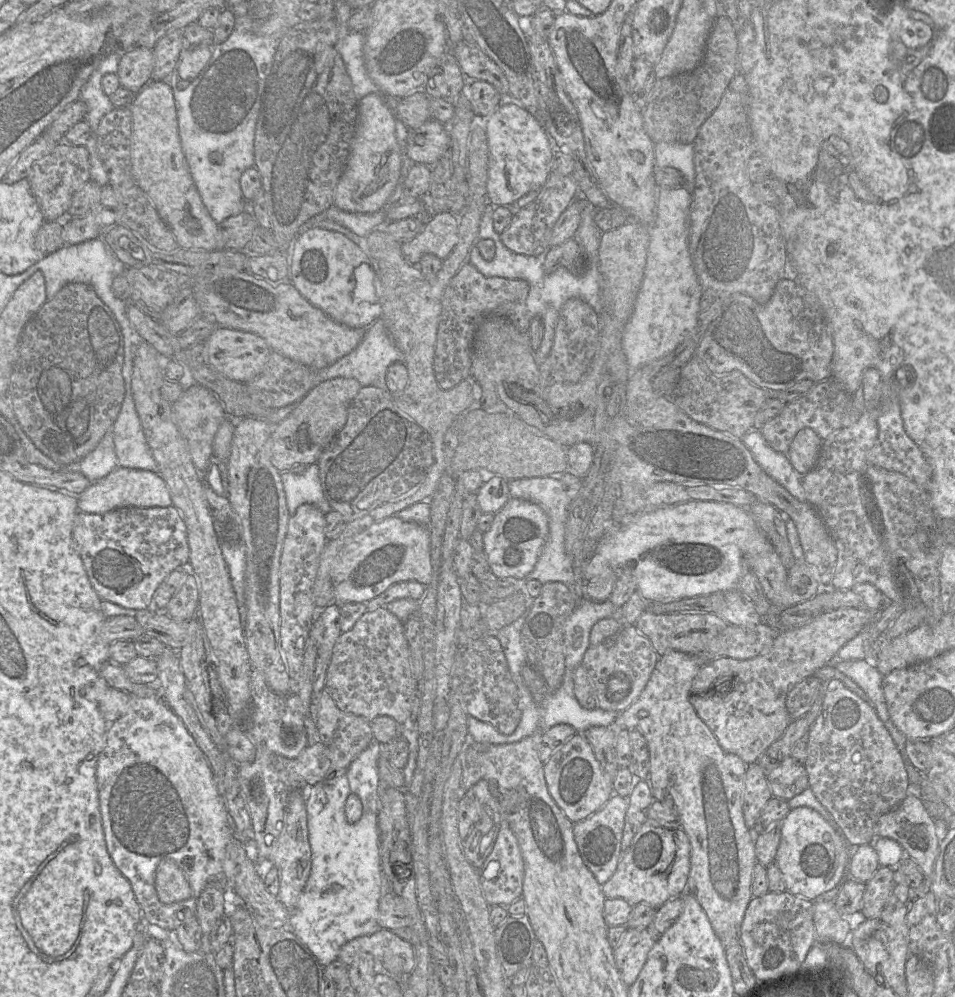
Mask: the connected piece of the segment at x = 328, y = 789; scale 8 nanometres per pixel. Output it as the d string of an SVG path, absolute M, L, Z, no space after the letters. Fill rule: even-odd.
M373 741L352 761L345 773L331 774L311 788L300 790L306 799L312 868L297 907L291 911L289 927L314 953L323 967L338 959L341 947L347 942L381 929L377 921L379 901L384 894L377 826L380 782L377 762L381 755L382 744ZM351 792L360 798L363 806L362 816L356 823L349 823L345 816L345 803Z

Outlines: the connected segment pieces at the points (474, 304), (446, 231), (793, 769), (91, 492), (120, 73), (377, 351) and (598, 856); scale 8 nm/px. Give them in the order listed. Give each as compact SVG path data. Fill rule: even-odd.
M469 261L461 266L448 283L442 299L434 354L434 373L441 389L450 390L471 376L473 341L483 317L504 317L527 334L532 319L526 307L528 292L529 284L525 280L485 277Z
M441 212L427 219L422 231L401 245L404 258L409 263L420 263L424 254L433 254L444 260L453 250L459 236L459 217Z
M788 756L777 767L767 773L767 780L772 795L790 800L808 788L808 774L804 763Z
M115 468L106 477L92 482L77 498L78 510L89 514L103 514L119 508L169 507L172 500L163 478L155 472Z
M135 47L122 55L116 75L121 87L138 94L151 81L153 68L152 49Z
M378 319L365 328L362 341L352 352L331 366L316 371L315 385L333 378L343 377L356 379L362 387L373 386L386 388L387 369L390 365L399 361L403 361L402 355L390 338L383 322Z
M613 794L598 811L574 823L573 834L581 858L600 885L612 877L622 856L621 840L628 806L628 798Z

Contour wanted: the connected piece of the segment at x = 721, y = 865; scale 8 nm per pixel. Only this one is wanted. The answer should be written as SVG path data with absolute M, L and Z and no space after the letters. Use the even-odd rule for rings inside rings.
M670 651L659 656L650 678L640 696L627 709L617 715L612 727L615 730L637 729L646 739L650 755L650 771L648 779L645 780L647 780L650 784L654 800L672 803L679 815L681 828L686 832L690 841L690 873L686 892L689 892L695 896L705 911L715 933L720 938L724 948L726 948L727 946L735 944L737 940L740 940L740 928L748 905L753 898L752 882L754 877L754 867L758 861L755 853L755 835L746 825L743 816L743 791L747 764L745 764L745 762L739 756L728 753L721 748L716 737L709 727L697 715L689 700L693 679L696 676L700 666L705 662L706 661L704 661L704 659L700 659L696 655L687 654L680 651Z

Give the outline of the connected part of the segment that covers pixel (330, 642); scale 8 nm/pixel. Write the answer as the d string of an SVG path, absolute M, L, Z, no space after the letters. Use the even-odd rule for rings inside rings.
M338 604L329 605L318 612L309 634L310 639L317 642L318 657L331 658L335 643L342 633L339 617Z

